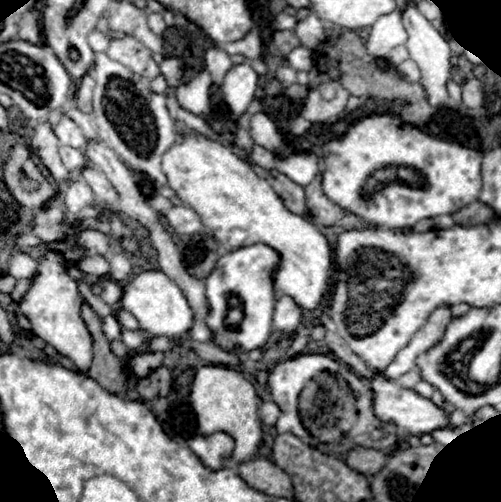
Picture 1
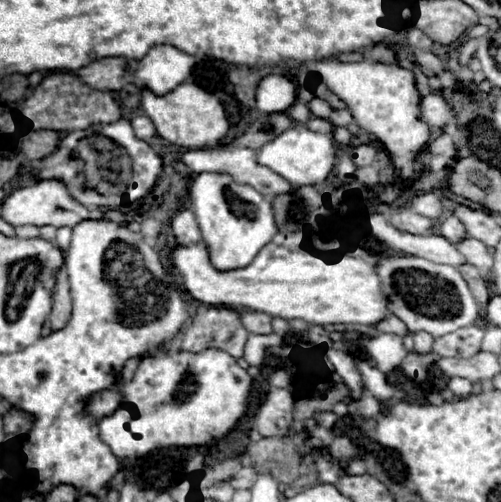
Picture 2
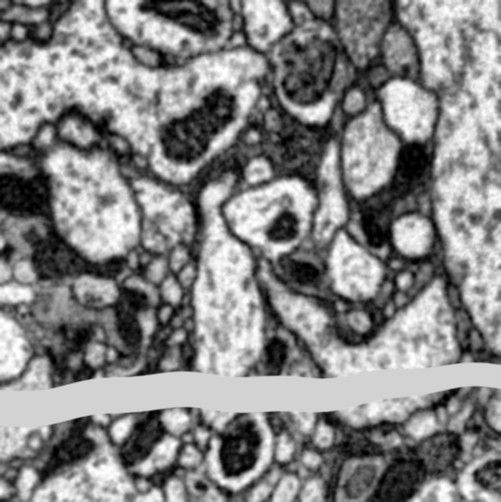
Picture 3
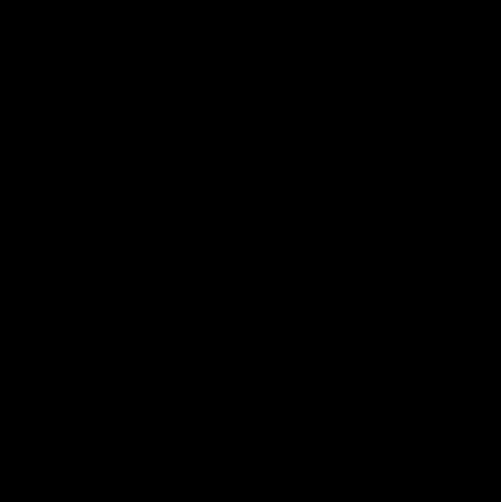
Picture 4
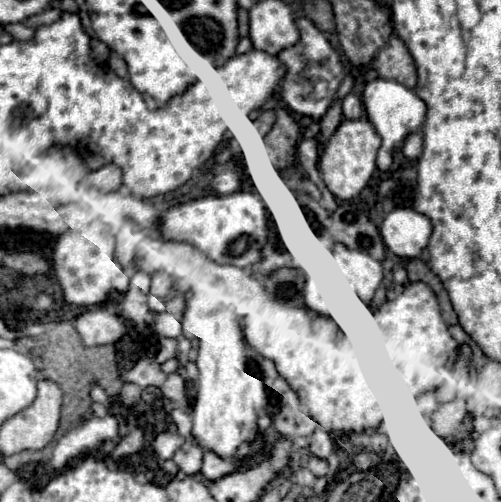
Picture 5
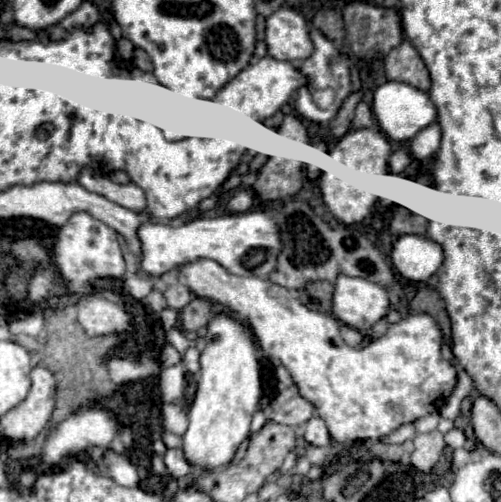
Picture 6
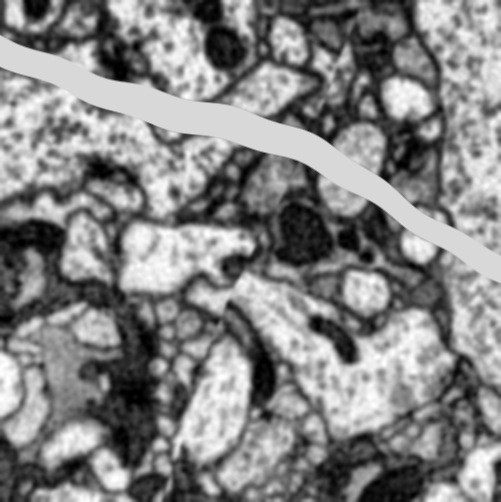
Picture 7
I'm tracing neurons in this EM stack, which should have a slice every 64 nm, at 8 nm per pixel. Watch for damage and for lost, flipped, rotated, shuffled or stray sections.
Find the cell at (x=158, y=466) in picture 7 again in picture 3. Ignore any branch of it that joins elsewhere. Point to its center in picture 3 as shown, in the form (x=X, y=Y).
(x=190, y=457)

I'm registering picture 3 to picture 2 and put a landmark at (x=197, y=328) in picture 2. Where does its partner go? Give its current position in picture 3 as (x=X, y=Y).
(x=165, y=197)

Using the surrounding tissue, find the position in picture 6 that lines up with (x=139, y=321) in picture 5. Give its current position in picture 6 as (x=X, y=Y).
(x=140, y=309)

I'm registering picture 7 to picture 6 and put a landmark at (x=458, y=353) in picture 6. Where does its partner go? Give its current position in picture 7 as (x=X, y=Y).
(x=460, y=342)

